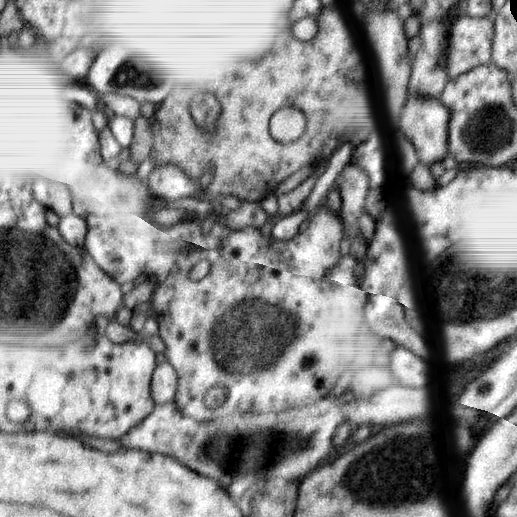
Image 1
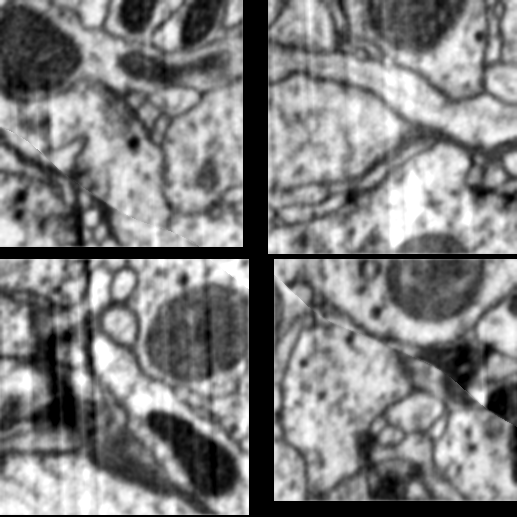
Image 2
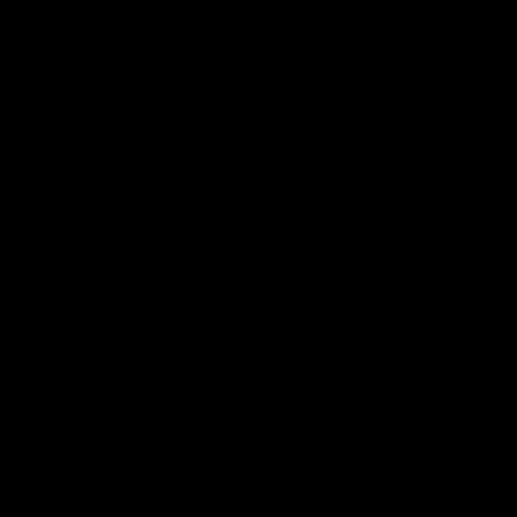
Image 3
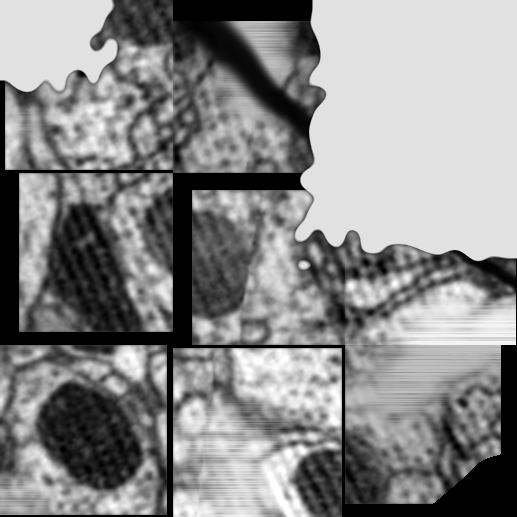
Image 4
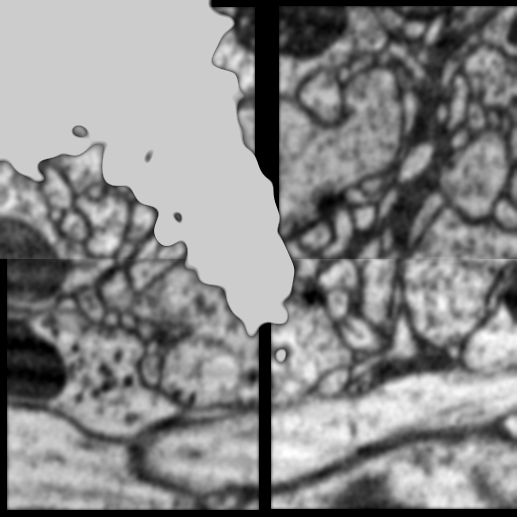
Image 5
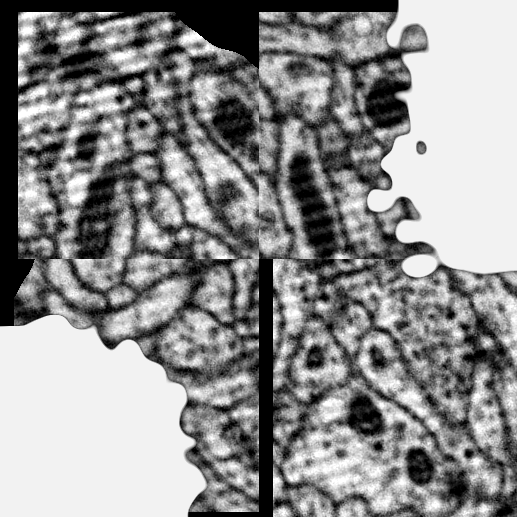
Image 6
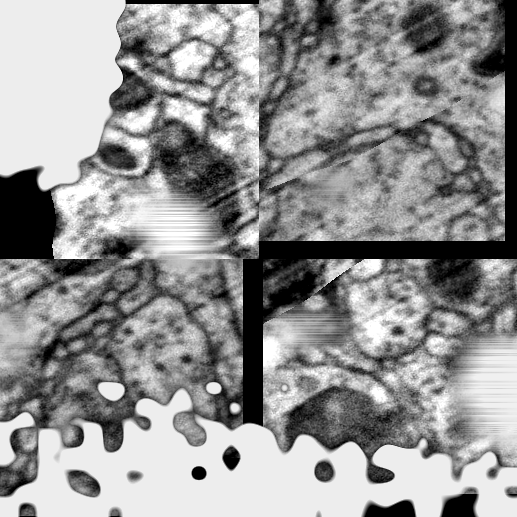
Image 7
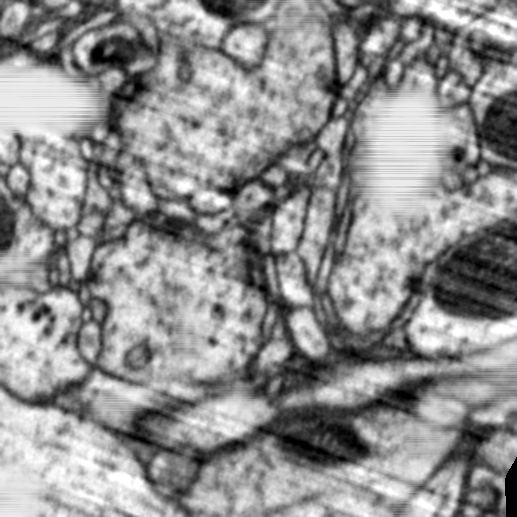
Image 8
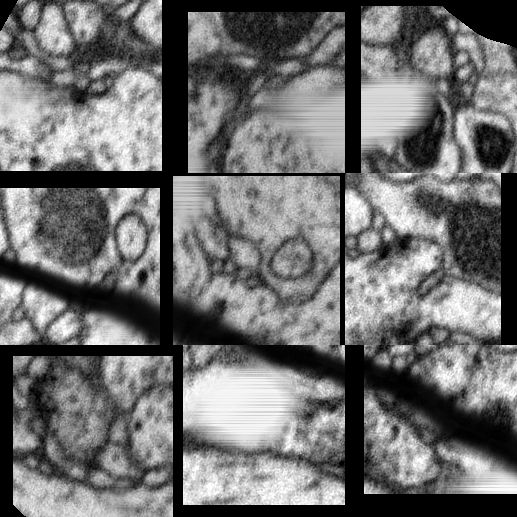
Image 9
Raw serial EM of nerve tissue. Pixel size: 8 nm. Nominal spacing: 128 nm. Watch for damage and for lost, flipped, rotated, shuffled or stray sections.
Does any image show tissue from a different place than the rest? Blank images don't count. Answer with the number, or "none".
6

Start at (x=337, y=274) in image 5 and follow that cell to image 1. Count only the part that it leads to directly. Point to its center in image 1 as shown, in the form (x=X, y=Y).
(x=384, y=314)

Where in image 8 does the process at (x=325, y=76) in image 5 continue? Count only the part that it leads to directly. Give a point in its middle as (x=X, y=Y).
(x=246, y=45)

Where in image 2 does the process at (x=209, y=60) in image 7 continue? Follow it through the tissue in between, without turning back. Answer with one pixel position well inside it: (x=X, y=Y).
(x=172, y=101)

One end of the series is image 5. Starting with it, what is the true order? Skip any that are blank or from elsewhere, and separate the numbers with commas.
5, 8, 1, 4, 7, 9, 2

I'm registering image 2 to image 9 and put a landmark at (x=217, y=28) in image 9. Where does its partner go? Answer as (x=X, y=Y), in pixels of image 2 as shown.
(x=441, y=69)

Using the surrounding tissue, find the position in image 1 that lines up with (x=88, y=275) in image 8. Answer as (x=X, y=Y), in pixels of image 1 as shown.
(x=154, y=323)

